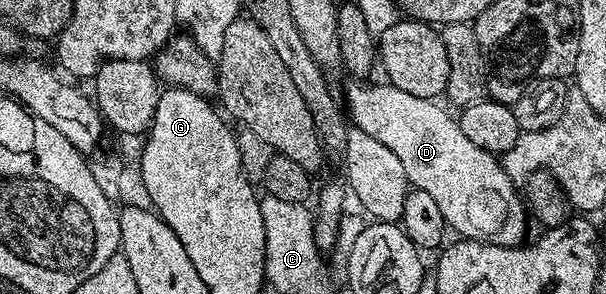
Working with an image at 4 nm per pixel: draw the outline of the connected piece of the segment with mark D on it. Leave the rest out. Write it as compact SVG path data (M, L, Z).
M354 80L350 82L351 86L346 90L346 102L344 98L344 110L348 115L349 121L355 127L368 133L375 140L380 140L385 147L392 150L393 155L404 164L404 169L407 173L409 185L416 190L428 192L428 196L432 196L432 200L436 200L436 204L440 208L440 216L444 216L447 227L451 231L454 230L455 235L461 236L466 240L477 240L479 242L491 242L494 246L520 246L527 241L526 238L526 216L528 218L528 207L524 201L523 195L520 193L519 187L516 185L513 178L506 174L506 170L502 166L501 161L495 155L484 152L480 148L476 148L476 144L472 144L472 140L468 140L468 136L464 136L464 132L460 132L458 127L458 119L452 113L449 114L446 110L441 110L437 105L437 101L429 98L417 98L412 96L412 92L404 92L400 88L389 84L383 86L369 86L370 82L366 80Z

